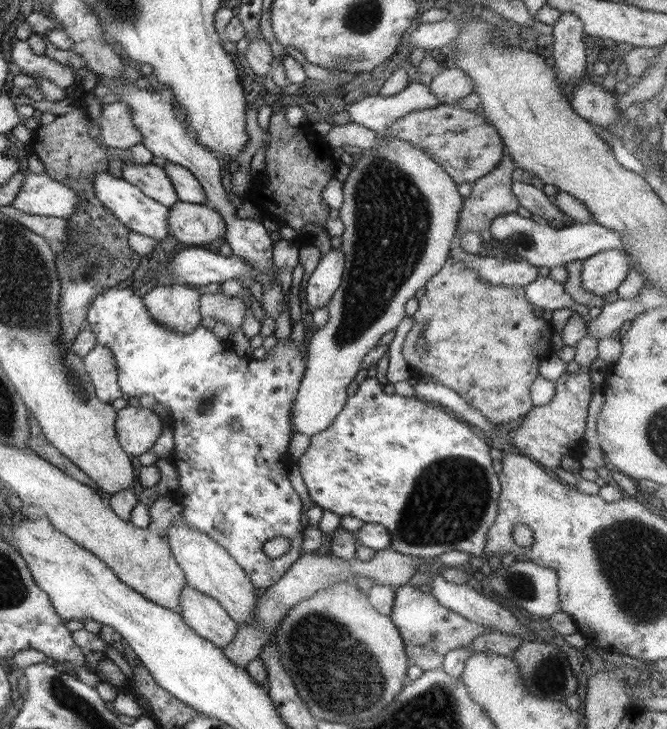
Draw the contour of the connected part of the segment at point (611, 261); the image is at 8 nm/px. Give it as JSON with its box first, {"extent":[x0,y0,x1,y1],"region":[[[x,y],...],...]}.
{"extent":[582,249,631,296],"region":[[[610,249],[583,261],[582,284],[588,292],[604,296],[628,276],[631,256],[624,249]]]}

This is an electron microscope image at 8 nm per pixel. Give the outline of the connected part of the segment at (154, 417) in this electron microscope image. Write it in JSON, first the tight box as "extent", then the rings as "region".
{"extent":[115,403,162,459],"region":[[[121,403],[117,405],[115,429],[124,452],[136,459],[151,450],[162,432],[162,420],[155,411]]]}

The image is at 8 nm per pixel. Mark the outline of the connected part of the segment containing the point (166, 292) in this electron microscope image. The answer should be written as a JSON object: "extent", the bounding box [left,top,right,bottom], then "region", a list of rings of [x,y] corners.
{"extent":[143,283,201,334],"region":[[[174,283],[156,285],[143,301],[152,318],[166,330],[178,334],[190,334],[201,324],[201,292],[196,287]]]}

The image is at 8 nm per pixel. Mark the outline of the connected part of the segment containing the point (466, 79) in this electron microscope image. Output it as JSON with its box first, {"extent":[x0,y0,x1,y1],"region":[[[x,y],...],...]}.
{"extent":[429,67,475,105],"region":[[[458,67],[444,68],[434,76],[429,89],[440,105],[455,104],[474,92],[475,82]]]}

